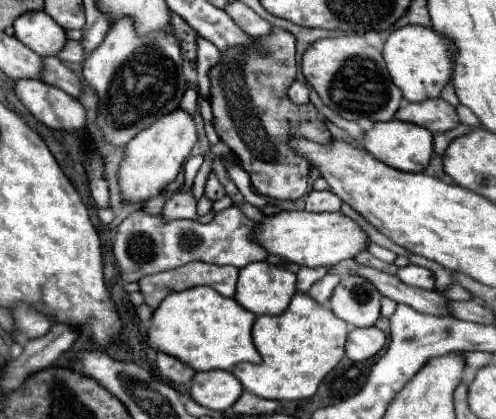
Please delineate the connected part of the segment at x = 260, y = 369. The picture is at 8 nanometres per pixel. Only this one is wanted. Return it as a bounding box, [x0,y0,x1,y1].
[232,292,348,400]

